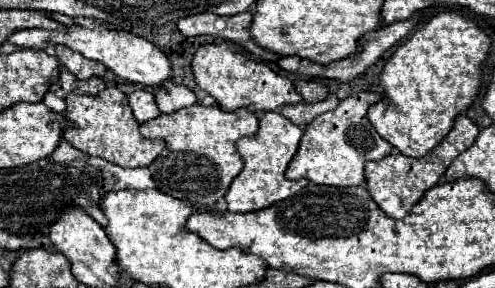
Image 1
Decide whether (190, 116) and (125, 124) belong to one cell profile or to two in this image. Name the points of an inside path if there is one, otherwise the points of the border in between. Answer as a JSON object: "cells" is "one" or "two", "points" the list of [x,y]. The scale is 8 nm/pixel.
{"cells":"two","points":[[140,124],[140,132],[143,137],[163,139],[166,143],[162,153],[149,165],[149,168]]}

